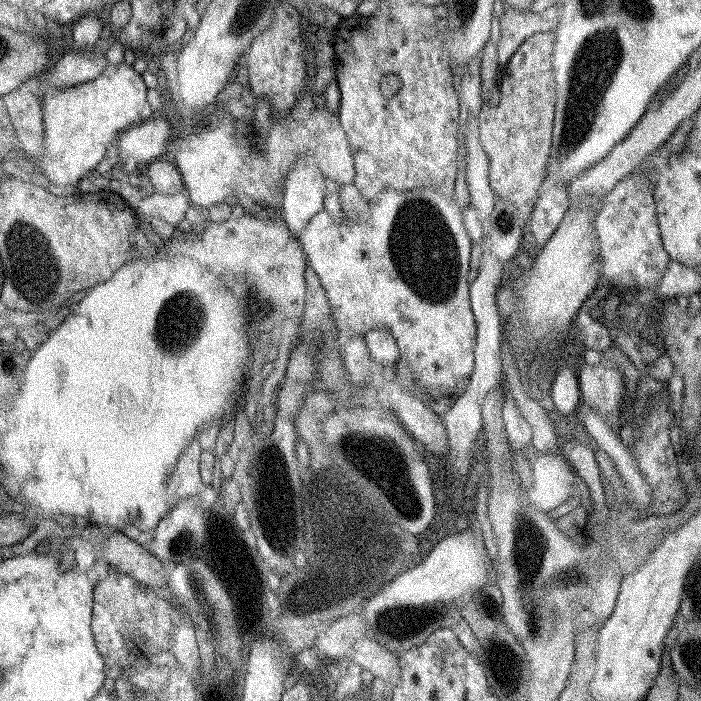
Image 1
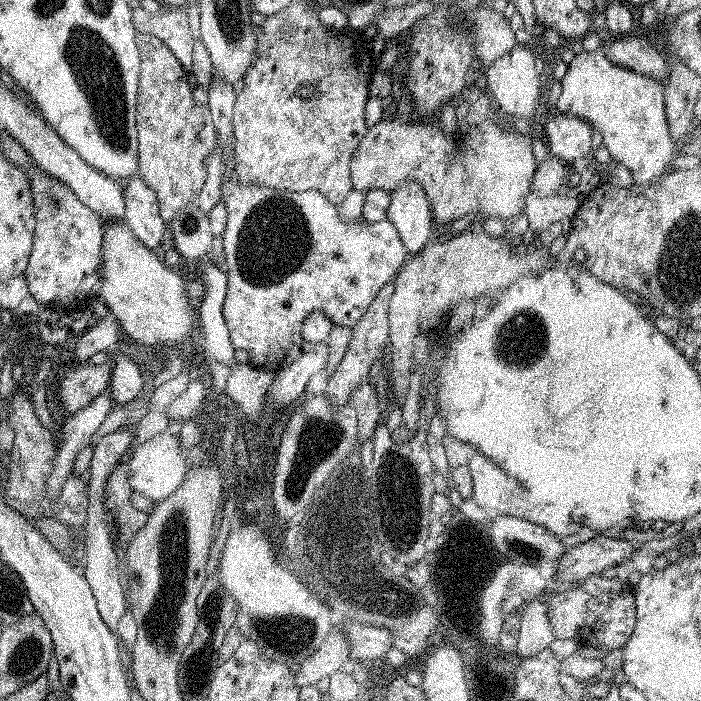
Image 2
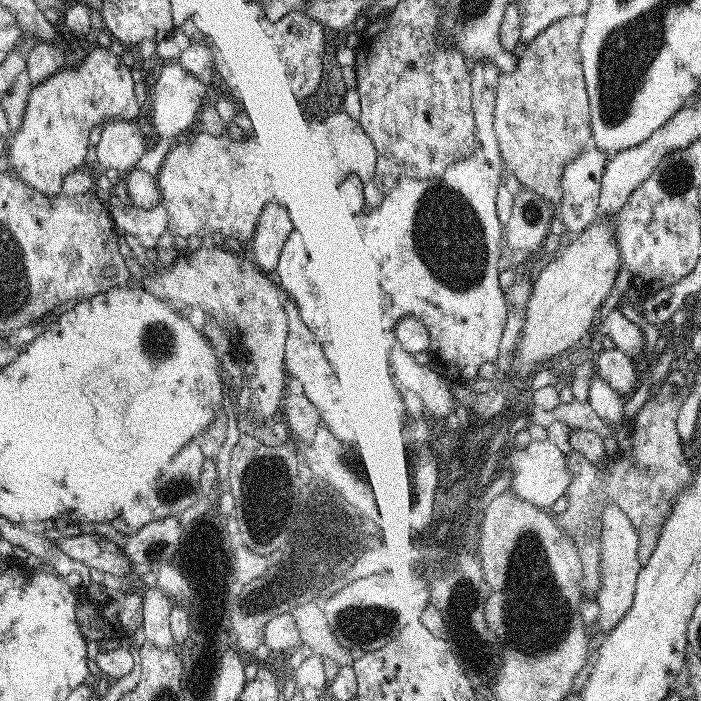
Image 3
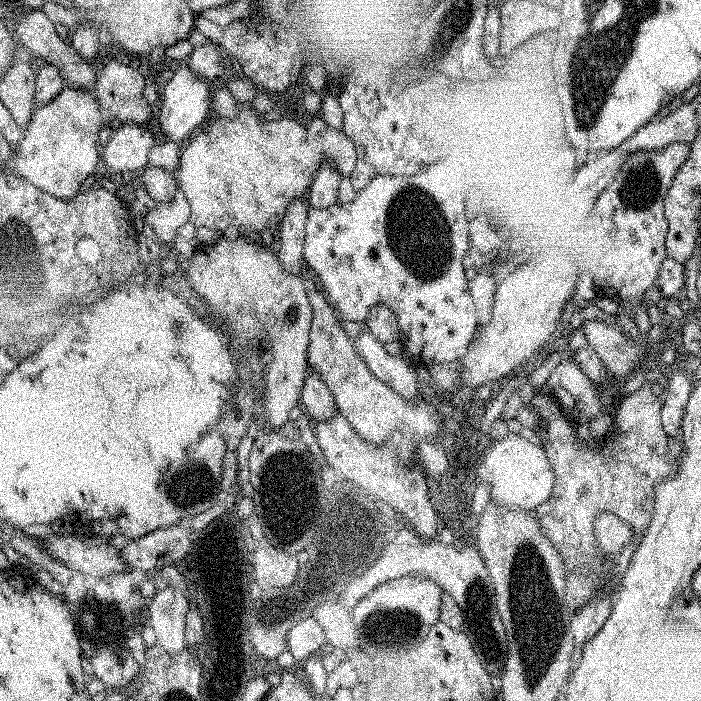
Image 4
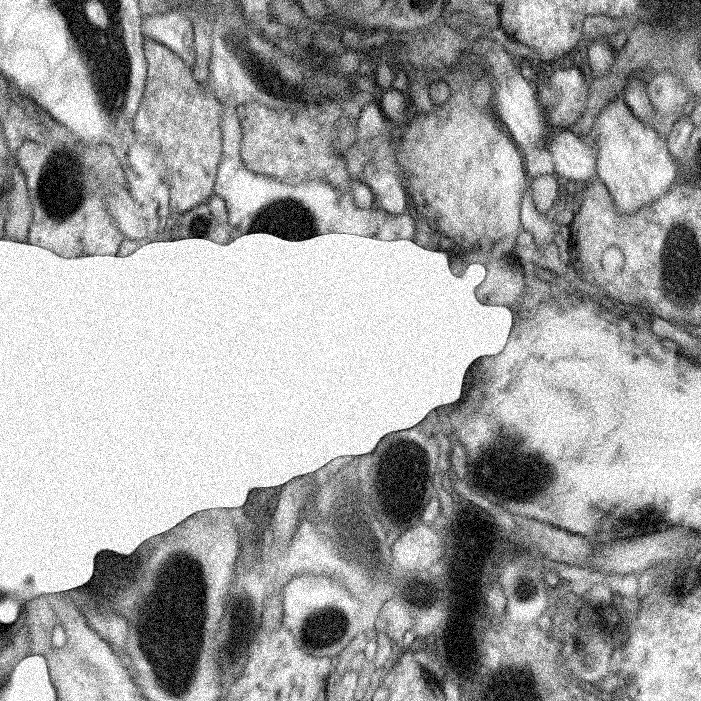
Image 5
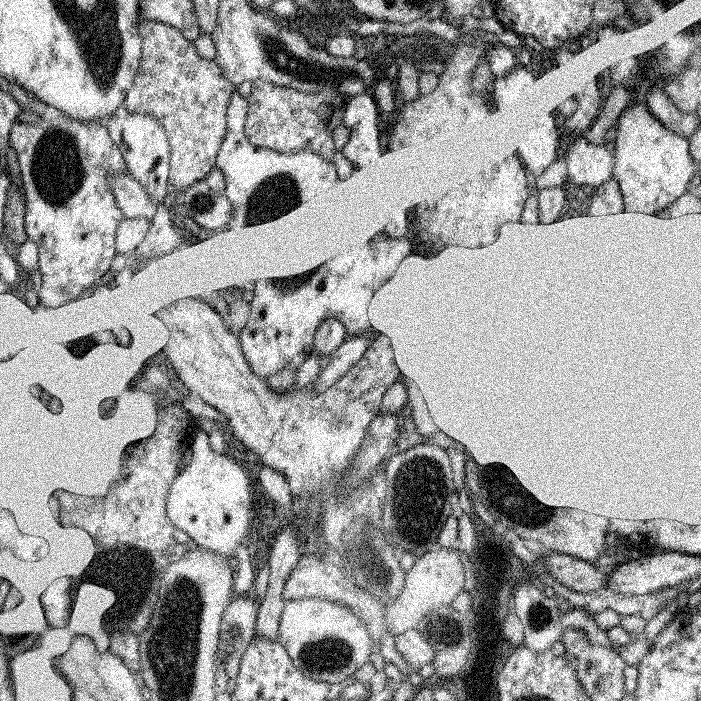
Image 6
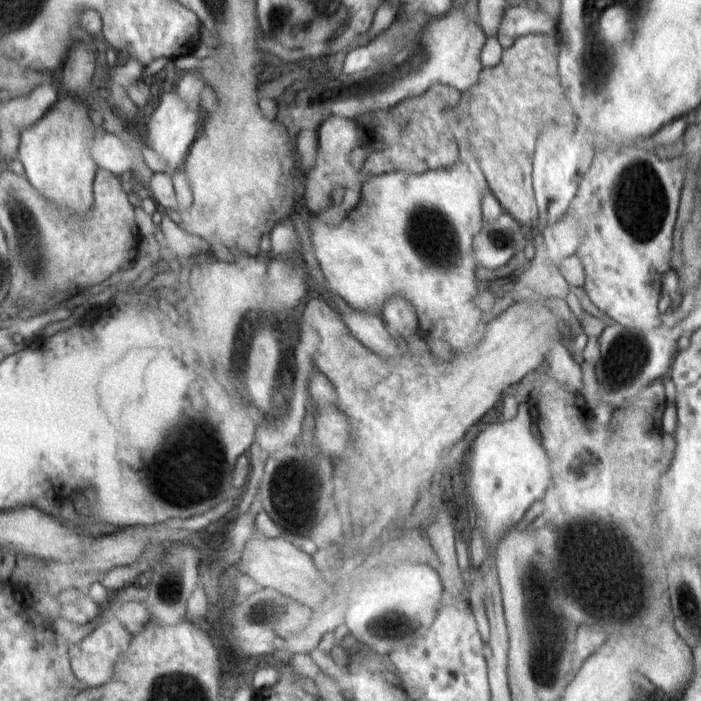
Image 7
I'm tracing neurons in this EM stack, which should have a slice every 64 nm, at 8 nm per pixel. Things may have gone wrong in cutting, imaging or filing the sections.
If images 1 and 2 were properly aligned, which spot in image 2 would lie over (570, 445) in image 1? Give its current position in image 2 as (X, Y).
(120, 436)

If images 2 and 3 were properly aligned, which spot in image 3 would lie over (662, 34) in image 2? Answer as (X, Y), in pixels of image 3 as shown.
(35, 26)

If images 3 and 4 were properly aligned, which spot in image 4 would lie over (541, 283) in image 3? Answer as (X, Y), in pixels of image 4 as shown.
(507, 283)

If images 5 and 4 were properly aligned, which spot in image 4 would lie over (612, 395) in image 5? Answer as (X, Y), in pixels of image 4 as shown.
(109, 394)

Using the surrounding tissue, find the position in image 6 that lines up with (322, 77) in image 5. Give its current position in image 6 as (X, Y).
(324, 57)

